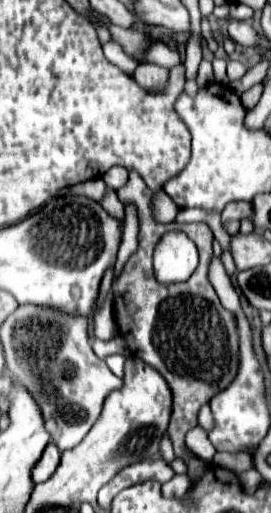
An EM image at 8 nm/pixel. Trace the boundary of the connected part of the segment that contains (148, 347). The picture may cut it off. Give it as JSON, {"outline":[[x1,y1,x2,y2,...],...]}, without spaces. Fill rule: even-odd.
{"outline":[[130,171,128,183,118,189,118,197,122,203,134,203,138,207,140,245,136,255,126,263,122,275,112,285,116,325,120,329,120,335,128,341,128,349,154,369,162,371,162,375,170,383,170,389,174,393,174,407,168,435,176,457,182,459,188,467,186,475,190,477,190,489,194,489,200,481,200,475,206,473,210,463,194,455,186,447,184,437,192,427,198,425,198,409,208,403,214,393,226,387,238,371,238,337,234,317,220,305,216,291,208,281,208,265,212,259,214,235,206,223,156,223,150,205,152,191,146,187,146,183,136,171],[170,231,182,231,196,243,200,253,200,265,186,283,160,285,154,277,152,253,158,245,158,239,162,239,162,235]]}

